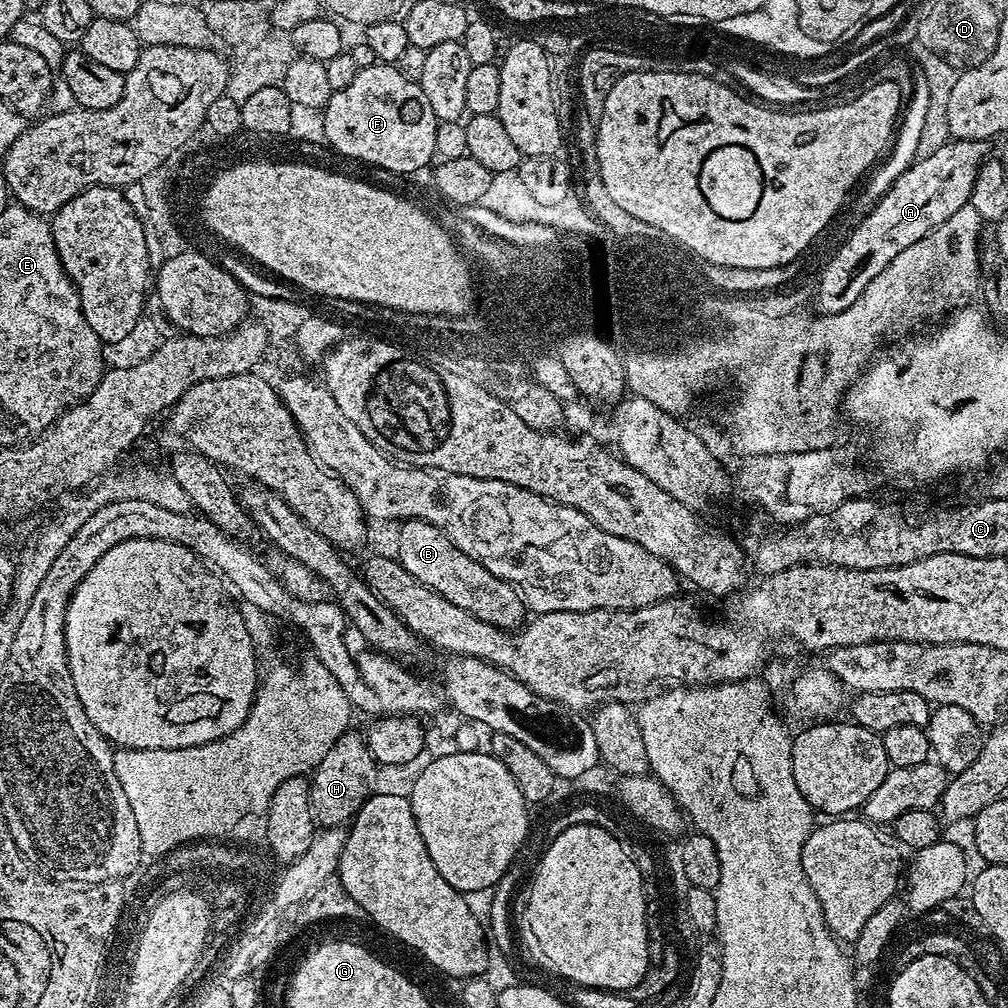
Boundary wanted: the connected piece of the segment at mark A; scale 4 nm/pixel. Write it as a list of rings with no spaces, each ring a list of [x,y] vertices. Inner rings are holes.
[[[951,138],[934,154],[931,154],[930,158],[912,163],[893,182],[887,194],[852,228],[853,232],[845,238],[844,245],[829,258],[828,265],[824,269],[819,269],[821,282],[818,301],[822,316],[838,314],[850,307],[862,294],[862,290],[866,290],[866,286],[870,286],[870,282],[878,278],[878,274],[882,274],[882,270],[886,270],[886,266],[890,266],[890,262],[894,262],[894,258],[898,258],[902,250],[906,250],[906,246],[914,246],[914,242],[929,236],[934,229],[942,226],[942,222],[946,222],[951,216],[958,214],[958,210],[966,207],[972,199],[974,178],[978,178],[978,170],[984,165],[989,155],[988,147],[990,144],[987,140]]]

